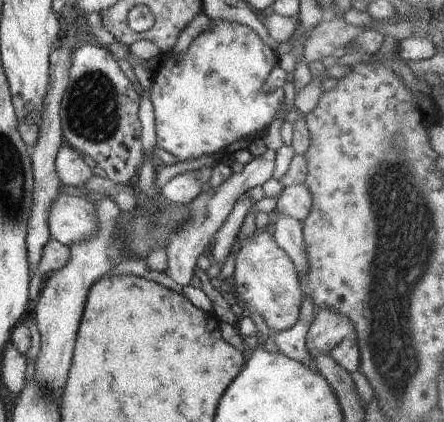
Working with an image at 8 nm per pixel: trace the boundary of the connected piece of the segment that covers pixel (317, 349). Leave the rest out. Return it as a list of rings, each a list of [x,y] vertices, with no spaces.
[[[325,309],[318,310],[306,335],[307,351],[312,359],[329,354],[341,340],[354,336],[354,325],[348,317]]]

